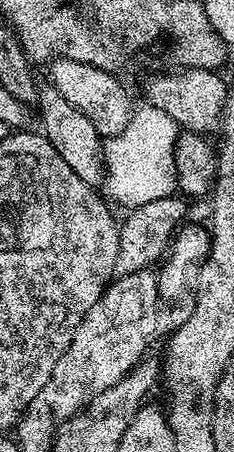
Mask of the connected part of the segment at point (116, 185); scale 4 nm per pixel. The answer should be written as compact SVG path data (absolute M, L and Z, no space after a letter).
M145 102L132 112L122 133L111 136L104 144L104 182L107 198L113 204L121 203L124 209L158 201L158 197L177 194L175 173L175 145L181 128L162 109Z

